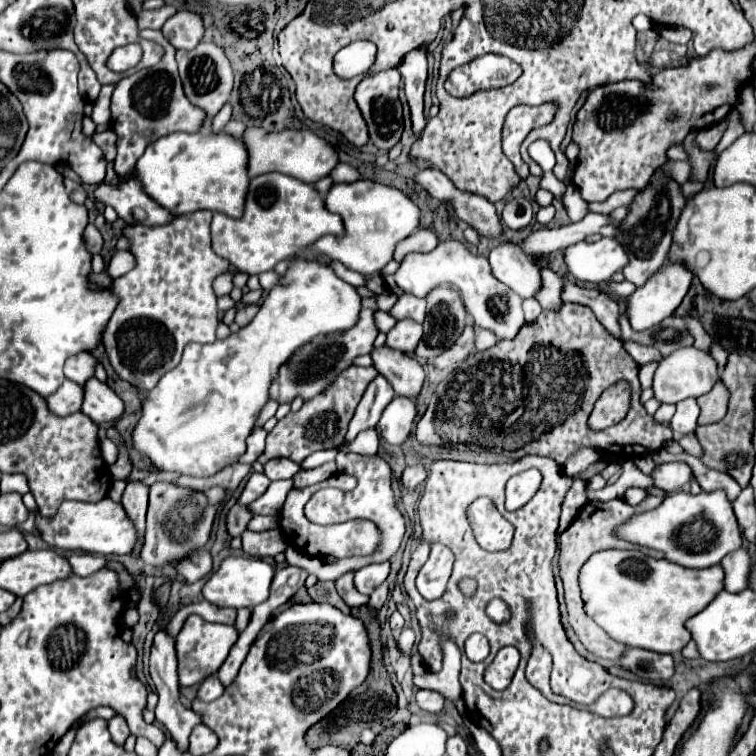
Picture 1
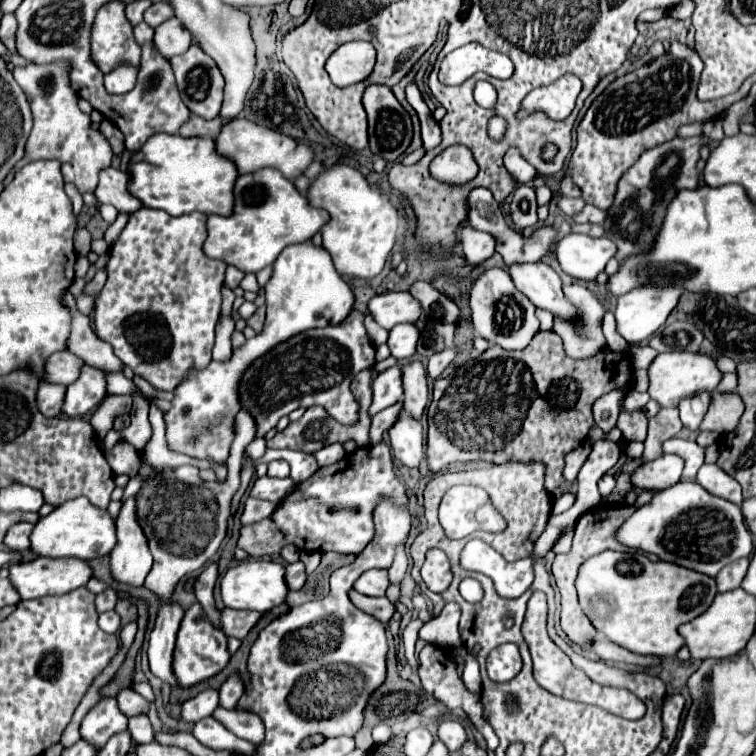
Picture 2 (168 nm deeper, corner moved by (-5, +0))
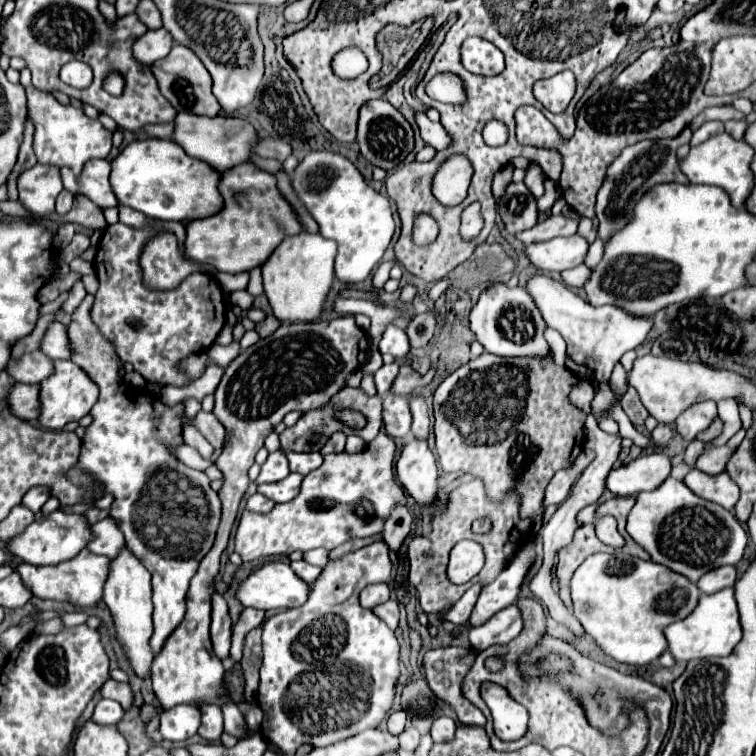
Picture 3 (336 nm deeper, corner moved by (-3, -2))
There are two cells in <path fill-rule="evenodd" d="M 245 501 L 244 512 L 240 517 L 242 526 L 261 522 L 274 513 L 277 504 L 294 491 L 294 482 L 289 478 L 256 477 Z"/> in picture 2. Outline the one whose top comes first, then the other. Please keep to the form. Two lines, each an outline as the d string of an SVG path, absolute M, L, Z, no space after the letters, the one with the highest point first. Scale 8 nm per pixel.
M256 477L250 490L250 497L279 504L294 491L294 482L289 478Z
M252 497L247 498L245 501L244 512L240 517L242 526L251 525L261 522L274 513L277 505L274 502L267 502L265 500L255 499Z

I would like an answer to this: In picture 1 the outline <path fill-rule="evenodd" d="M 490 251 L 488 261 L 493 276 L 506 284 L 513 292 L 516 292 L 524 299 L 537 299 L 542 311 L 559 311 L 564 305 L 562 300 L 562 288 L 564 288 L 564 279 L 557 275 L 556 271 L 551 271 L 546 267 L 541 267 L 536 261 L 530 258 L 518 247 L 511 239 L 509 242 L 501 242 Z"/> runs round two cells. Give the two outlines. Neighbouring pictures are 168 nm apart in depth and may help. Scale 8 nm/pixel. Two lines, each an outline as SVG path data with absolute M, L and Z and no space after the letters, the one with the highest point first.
M513 239L498 245L488 257L493 276L521 298L536 299L542 288L542 267L531 261Z
M542 267L542 288L537 294L537 302L542 306L542 311L559 311L564 305L562 300L562 288L564 279L557 275L556 271L551 271Z

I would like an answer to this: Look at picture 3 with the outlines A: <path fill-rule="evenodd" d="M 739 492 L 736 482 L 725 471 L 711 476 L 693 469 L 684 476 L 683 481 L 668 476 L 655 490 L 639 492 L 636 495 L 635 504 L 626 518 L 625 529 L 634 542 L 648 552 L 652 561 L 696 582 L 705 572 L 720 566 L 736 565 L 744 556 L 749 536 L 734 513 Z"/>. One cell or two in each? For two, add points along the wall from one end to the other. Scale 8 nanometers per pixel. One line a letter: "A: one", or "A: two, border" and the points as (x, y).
A: two, border (683, 481), (689, 489), (700, 497), (719, 503), (733, 512)

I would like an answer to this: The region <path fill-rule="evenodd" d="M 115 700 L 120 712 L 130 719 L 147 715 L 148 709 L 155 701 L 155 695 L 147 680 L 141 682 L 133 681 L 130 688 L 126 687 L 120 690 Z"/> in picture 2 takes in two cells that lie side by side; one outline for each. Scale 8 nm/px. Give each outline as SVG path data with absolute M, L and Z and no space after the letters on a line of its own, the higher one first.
M147 680L141 682L133 681L130 688L137 694L140 694L140 696L143 696L143 698L146 698L148 702L151 702L152 704L154 703L155 695Z
M126 687L120 690L115 700L117 701L120 712L126 718L135 718L136 716L147 715L148 709L152 705L146 698L134 692L133 689Z

